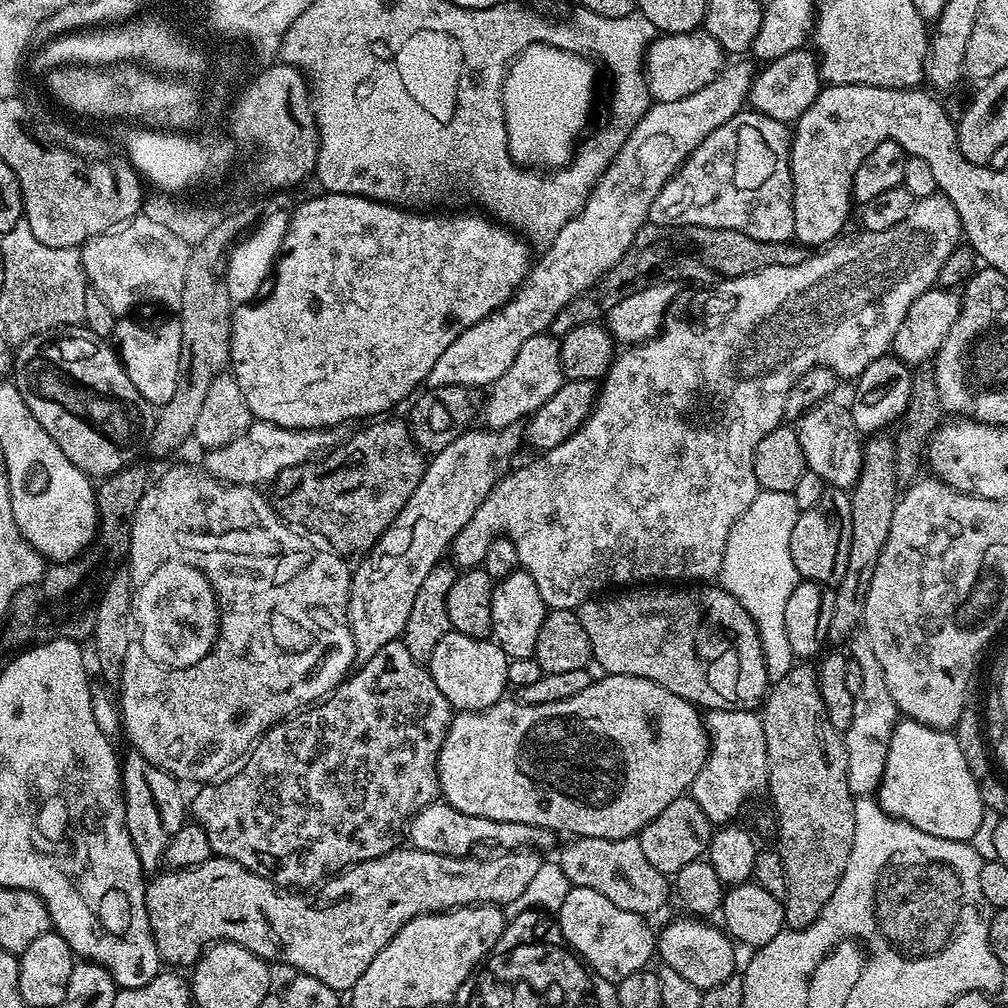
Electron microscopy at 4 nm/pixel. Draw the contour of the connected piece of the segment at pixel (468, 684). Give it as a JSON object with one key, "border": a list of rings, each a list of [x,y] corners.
{"border":[[[449,631],[434,646],[434,654],[430,654],[426,665],[428,672],[434,678],[434,686],[442,690],[446,702],[456,712],[485,712],[499,700],[505,699],[504,688],[509,687],[506,666],[509,658],[495,640],[479,640],[470,638],[461,632]]]}

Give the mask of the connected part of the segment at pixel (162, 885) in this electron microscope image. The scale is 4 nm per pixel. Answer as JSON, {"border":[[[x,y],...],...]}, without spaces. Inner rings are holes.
{"border":[[[397,846],[392,852],[382,854],[373,860],[363,860],[357,864],[352,864],[344,869],[343,872],[338,872],[335,876],[327,877],[327,879],[313,891],[317,891],[313,896],[307,896],[309,894],[307,891],[281,888],[275,884],[273,880],[269,880],[268,877],[254,874],[230,858],[222,858],[221,856],[213,854],[208,857],[206,862],[202,862],[193,868],[164,870],[159,874],[153,875],[151,879],[147,881],[144,897],[146,898],[146,910],[150,918],[152,937],[158,946],[158,954],[160,955],[161,961],[163,961],[165,965],[195,965],[209,944],[215,944],[218,940],[229,940],[235,944],[240,944],[246,950],[250,950],[254,955],[260,956],[265,962],[281,960],[282,963],[289,964],[290,967],[296,968],[292,970],[295,970],[297,973],[318,978],[318,982],[326,982],[326,986],[330,986],[330,990],[341,994],[348,994],[351,993],[352,987],[358,982],[358,978],[362,978],[362,973],[366,971],[366,966],[370,966],[370,962],[374,958],[378,958],[378,954],[392,941],[394,934],[398,934],[398,930],[402,930],[402,926],[406,926],[406,922],[410,922],[419,916],[429,916],[431,912],[451,912],[454,908],[466,908],[478,904],[508,905],[525,893],[526,886],[533,881],[534,874],[537,873],[542,863],[541,853],[531,848],[504,850],[499,854],[489,856],[492,856],[489,860],[476,860],[480,858],[477,858],[475,855],[443,856],[442,854],[430,854],[426,850],[418,850],[411,846]]]}

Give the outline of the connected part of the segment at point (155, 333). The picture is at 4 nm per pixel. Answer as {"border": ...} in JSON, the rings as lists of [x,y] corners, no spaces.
{"border":[[[132,318],[117,319],[116,328],[111,335],[118,349],[120,363],[124,365],[130,382],[134,382],[134,390],[138,390],[138,394],[142,394],[148,404],[161,406],[173,397],[174,390],[178,390],[181,327],[176,318],[170,318],[157,328],[147,328],[136,320],[128,319]]]}

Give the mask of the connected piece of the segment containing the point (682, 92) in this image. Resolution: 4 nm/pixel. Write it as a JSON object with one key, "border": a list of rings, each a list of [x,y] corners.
{"border":[[[703,30],[695,32],[669,32],[657,35],[648,48],[646,57],[646,75],[648,93],[655,102],[678,102],[678,98],[686,98],[694,94],[694,90],[702,90],[706,82],[714,82],[714,78],[724,69],[726,53],[710,34]]]}

